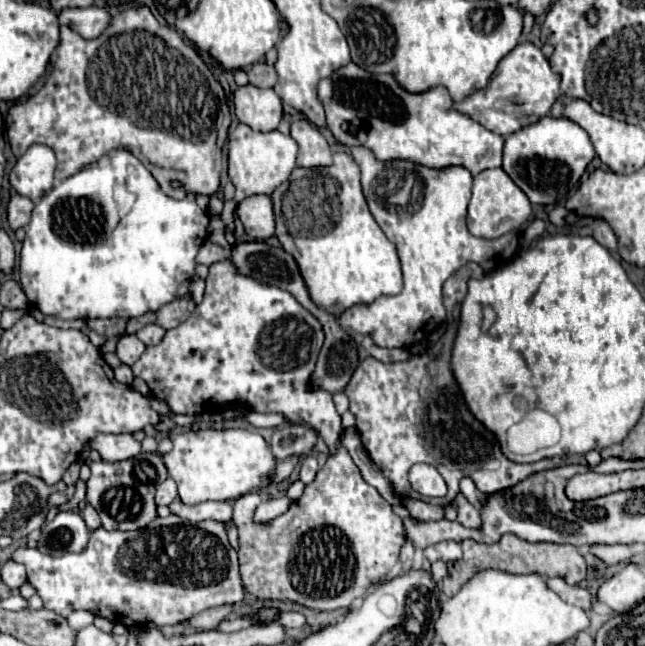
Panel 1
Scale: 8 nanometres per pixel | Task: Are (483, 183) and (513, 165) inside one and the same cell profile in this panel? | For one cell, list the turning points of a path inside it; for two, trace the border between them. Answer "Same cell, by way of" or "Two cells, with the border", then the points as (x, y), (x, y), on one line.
Two cells, with the border (502, 167), (504, 172), (510, 176), (512, 182), (526, 194), (531, 205), (535, 207)

